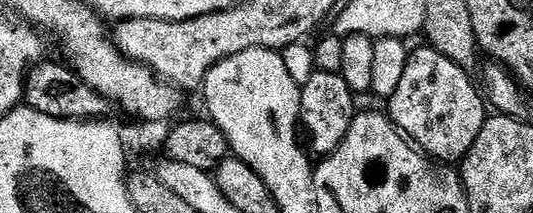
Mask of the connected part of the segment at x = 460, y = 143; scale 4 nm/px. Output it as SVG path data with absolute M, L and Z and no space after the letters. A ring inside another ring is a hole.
M432 46L414 49L399 88L387 100L387 113L397 129L410 143L416 144L428 157L442 164L457 164L475 144L475 136L487 117L487 102L482 91L472 82L470 71L447 60Z

